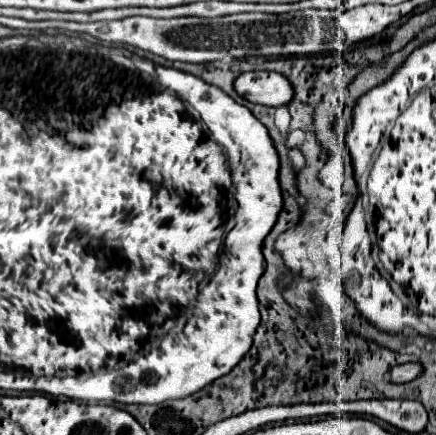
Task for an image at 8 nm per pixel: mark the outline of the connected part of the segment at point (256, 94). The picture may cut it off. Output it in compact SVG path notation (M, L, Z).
M244 72L234 82L240 96L264 106L288 106L294 98L292 84L278 72Z

